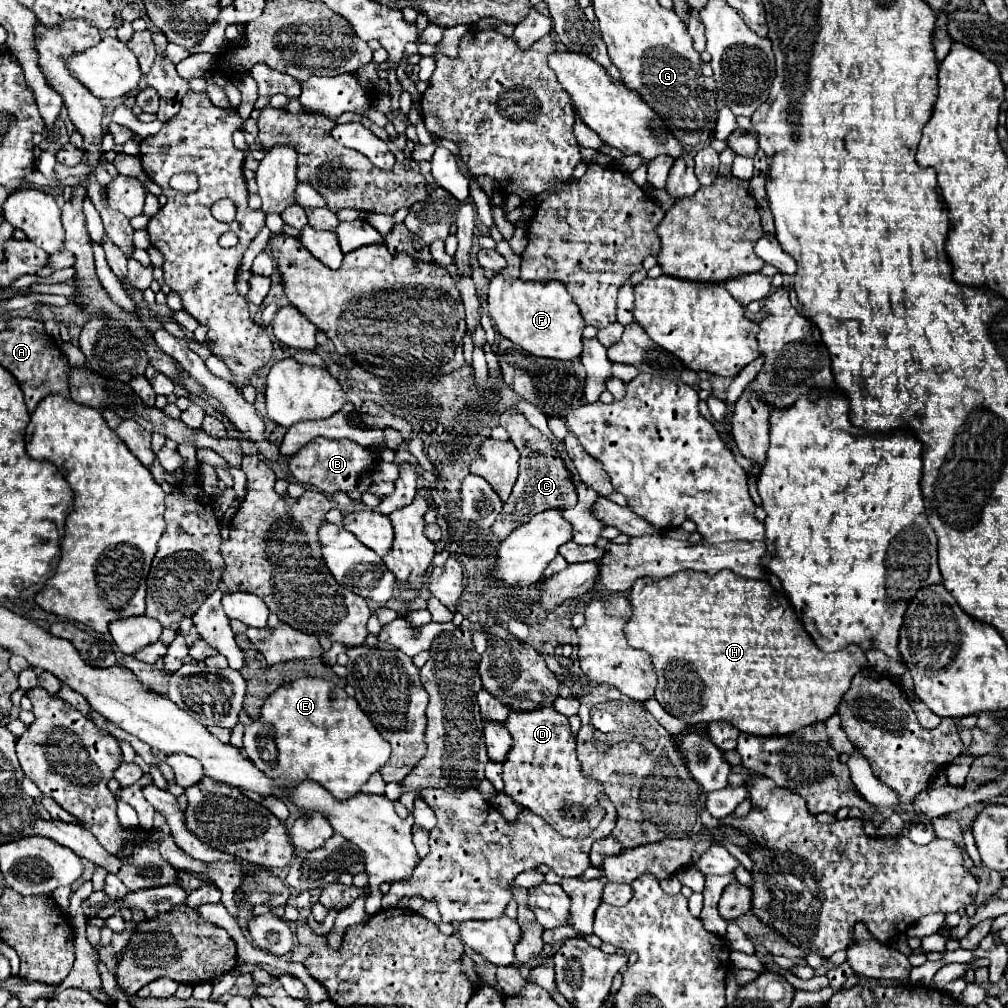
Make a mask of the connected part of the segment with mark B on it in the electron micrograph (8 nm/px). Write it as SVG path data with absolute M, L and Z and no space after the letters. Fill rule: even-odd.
M317 437L313 441L309 441L305 447L301 447L291 459L289 459L289 467L291 473L295 475L295 479L299 483L311 483L313 487L321 489L323 493L333 493L337 489L341 491L351 491L357 485L359 475L373 471L375 467L375 459L373 453L367 447L361 447L349 439L325 439L325 437Z

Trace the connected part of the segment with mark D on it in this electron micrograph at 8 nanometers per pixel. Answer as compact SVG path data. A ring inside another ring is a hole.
M545 705L533 711L511 709L505 727L513 737L513 745L503 761L503 781L505 781L503 791L511 795L513 801L519 803L521 807L543 817L563 837L571 839L589 837L605 815L605 811L597 803L599 795L605 791L597 779L583 775L581 763L577 759L575 735L571 733L567 717L557 713L553 705ZM563 803L583 803L591 809L591 813L589 817L585 817L583 823L565 821L559 813Z

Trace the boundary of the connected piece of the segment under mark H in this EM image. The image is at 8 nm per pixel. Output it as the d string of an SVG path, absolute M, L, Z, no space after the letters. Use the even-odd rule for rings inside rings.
M723 569L715 575L707 575L707 573L697 573L697 571L683 571L671 577L663 577L659 581L653 581L651 577L641 577L639 581L635 581L635 585L631 587L631 605L633 605L633 617L631 621L625 625L625 633L629 639L629 645L633 645L635 649L645 649L651 659L653 665L657 669L657 689L655 689L655 699L663 705L663 709L667 713L671 713L673 717L689 723L689 725L697 725L697 723L711 723L711 721L727 721L731 725L735 725L739 731L743 733L751 733L751 735L763 735L763 737L771 737L771 735L787 735L793 731L799 731L801 727L815 723L815 721L827 721L839 707L843 695L847 693L851 679L855 673L859 673L861 669L865 669L869 665L865 651L859 645L849 645L845 649L833 653L823 653L821 649L817 649L815 641L809 637L809 633L805 631L803 623L799 621L793 605L775 593L775 589L771 587L769 581L759 581L759 579L747 579L747 577L739 577L737 573Z

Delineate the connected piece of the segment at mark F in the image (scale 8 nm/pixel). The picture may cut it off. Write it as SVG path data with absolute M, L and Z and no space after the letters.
M497 273L487 289L489 315L497 331L535 357L571 361L581 355L583 315L561 281L521 281Z

